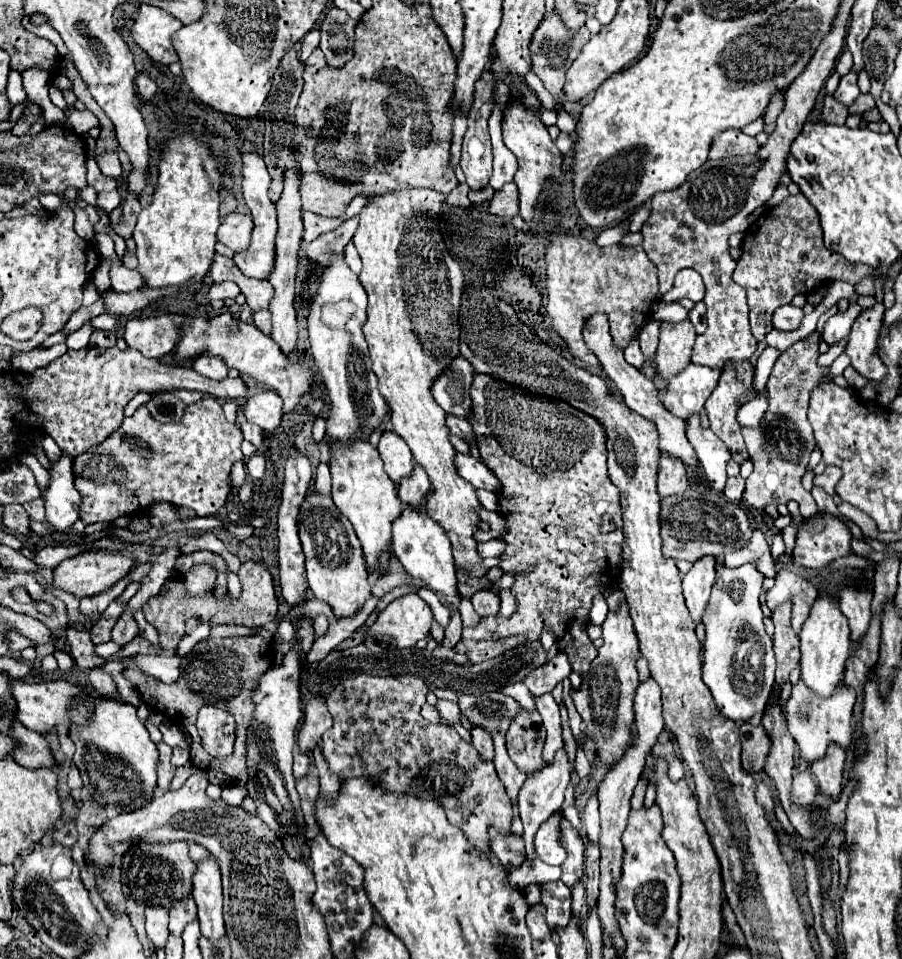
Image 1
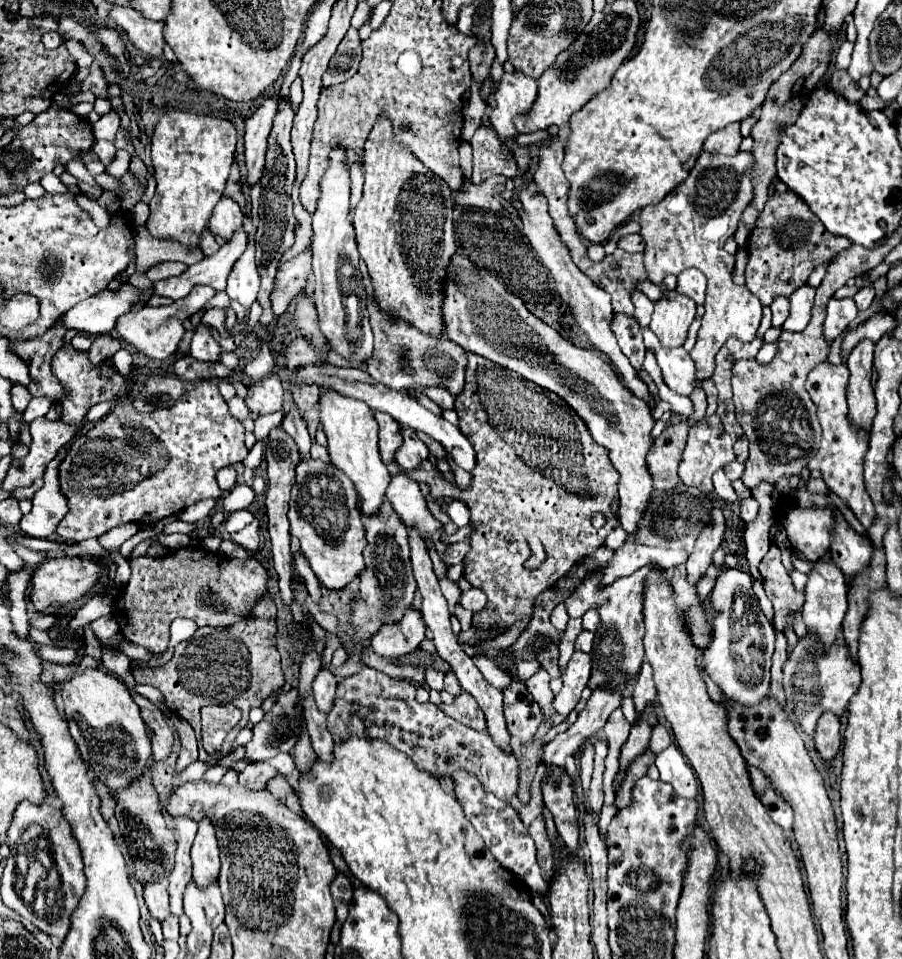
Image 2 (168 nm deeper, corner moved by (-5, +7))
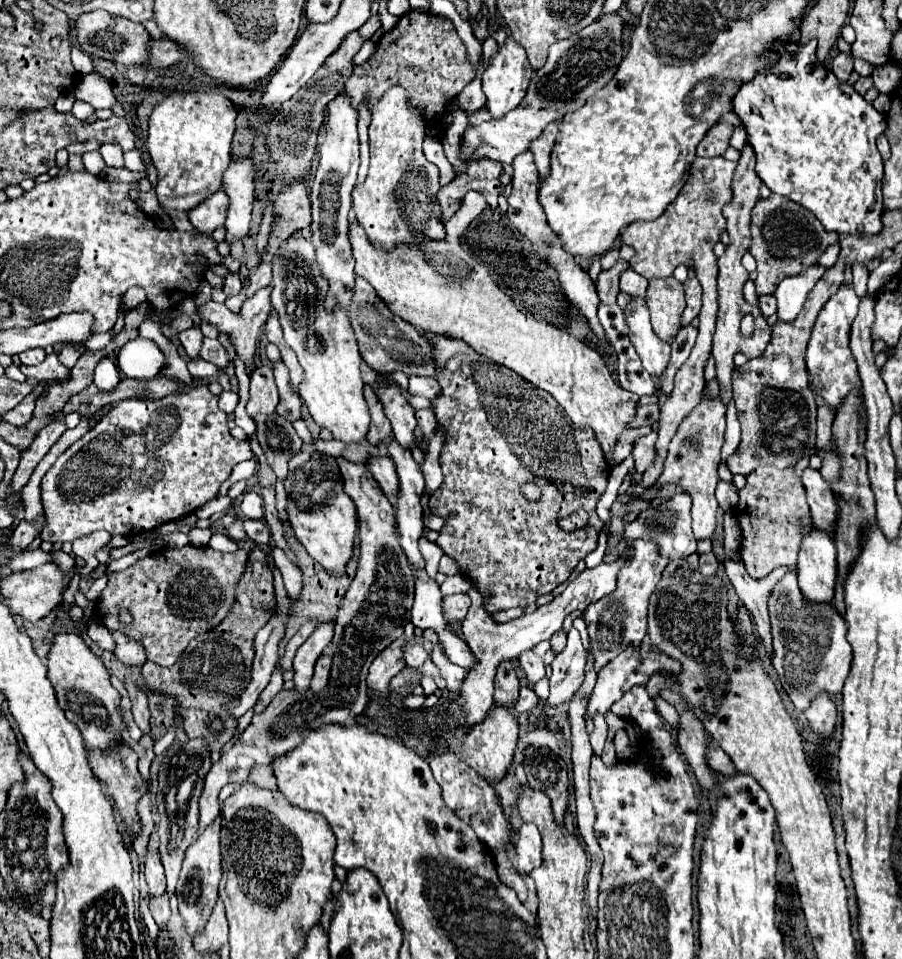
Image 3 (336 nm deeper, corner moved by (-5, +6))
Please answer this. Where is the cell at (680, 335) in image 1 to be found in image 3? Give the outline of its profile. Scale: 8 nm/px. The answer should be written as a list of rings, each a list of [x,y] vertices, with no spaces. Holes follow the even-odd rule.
[[[676,278],[654,280],[646,292],[646,304],[652,318],[652,328],[664,342],[674,340],[682,326],[682,312],[686,306],[684,288]]]

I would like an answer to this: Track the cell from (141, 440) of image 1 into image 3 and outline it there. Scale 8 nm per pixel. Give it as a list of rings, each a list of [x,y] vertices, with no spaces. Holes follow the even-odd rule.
[[[206,384],[154,402],[122,400],[104,412],[94,428],[60,454],[44,474],[40,488],[46,528],[42,532],[48,532],[48,542],[74,542],[96,530],[122,536],[154,530],[196,512],[208,500],[216,498],[220,484],[230,476],[232,468],[252,456],[248,440],[240,442],[230,434],[228,418],[218,408],[218,396]]]

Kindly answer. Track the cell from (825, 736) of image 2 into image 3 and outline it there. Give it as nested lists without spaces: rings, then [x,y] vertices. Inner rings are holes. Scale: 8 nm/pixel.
[[[820,694],[818,698],[814,698],[812,706],[804,714],[806,714],[808,726],[814,734],[828,738],[834,732],[838,714],[836,714],[836,704],[834,704],[834,700],[828,698],[828,694]]]

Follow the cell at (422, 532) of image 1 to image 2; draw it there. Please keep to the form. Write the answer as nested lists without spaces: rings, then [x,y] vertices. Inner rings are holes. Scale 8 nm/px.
[[[398,473],[392,475],[392,481],[386,489],[386,497],[400,515],[406,525],[416,525],[422,535],[432,535],[434,531],[442,531],[442,523],[432,517],[426,507],[426,501],[418,489],[418,483],[408,475]]]

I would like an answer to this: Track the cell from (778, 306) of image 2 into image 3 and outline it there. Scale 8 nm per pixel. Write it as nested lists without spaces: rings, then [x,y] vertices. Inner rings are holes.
[[[772,294],[770,296],[760,296],[760,310],[766,318],[776,314],[776,298]]]

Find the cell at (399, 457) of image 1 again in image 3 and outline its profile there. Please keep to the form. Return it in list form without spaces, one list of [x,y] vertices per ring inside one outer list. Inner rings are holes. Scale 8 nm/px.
[[[364,386],[364,398],[366,398],[366,402],[370,406],[370,414],[372,414],[372,424],[370,424],[366,440],[372,446],[378,446],[380,442],[388,442],[392,438],[392,428],[390,428],[390,422],[388,422],[384,410],[382,410],[382,402],[378,400],[372,386]]]

